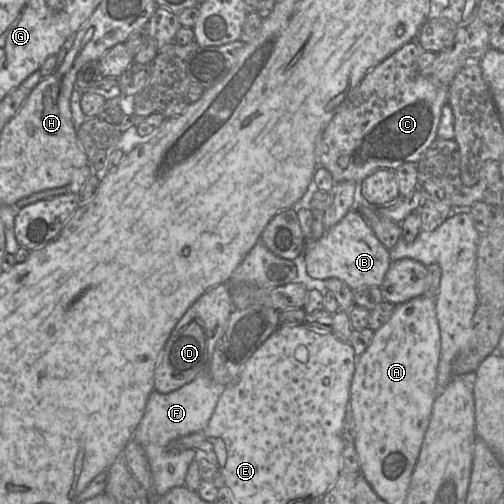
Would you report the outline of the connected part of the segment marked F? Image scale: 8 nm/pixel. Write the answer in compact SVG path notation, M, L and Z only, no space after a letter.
M206 369L191 382L175 391L162 394L153 390L150 393L144 415L134 431L132 439L142 446L148 458L156 497L166 494L174 487L185 485L188 468L198 457L199 452L195 449L168 451L168 445L180 437L204 429L224 389L224 386L212 379Z

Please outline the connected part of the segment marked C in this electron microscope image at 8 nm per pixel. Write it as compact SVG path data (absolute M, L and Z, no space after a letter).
M416 40L406 43L368 71L338 106L316 148L317 167L326 168L334 182L355 181L360 184L359 182L378 169L396 170L408 162L416 164L437 138L441 110L448 103L449 86L419 73L417 59L421 52Z

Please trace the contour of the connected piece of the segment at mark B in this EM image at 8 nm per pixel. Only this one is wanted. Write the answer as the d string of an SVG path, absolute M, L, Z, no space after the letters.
M310 208L297 211L301 230L305 236L303 260L306 272L315 279L338 278L352 291L382 284L392 261L387 249L375 236L358 210L351 209L337 224L326 229L318 240L311 238L313 216Z

